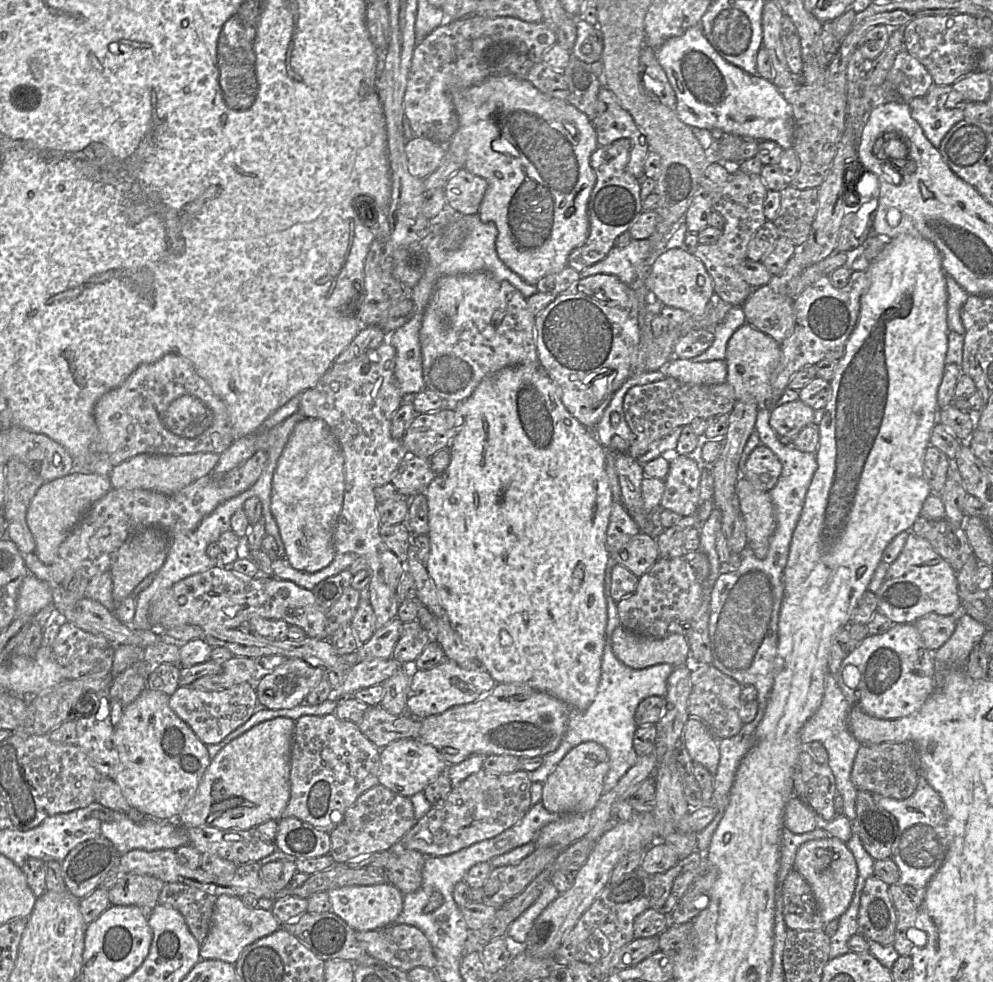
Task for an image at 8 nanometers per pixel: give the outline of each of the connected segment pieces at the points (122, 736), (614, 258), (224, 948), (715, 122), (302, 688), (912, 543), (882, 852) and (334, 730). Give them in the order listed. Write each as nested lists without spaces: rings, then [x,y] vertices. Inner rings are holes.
[[[145,687],[130,704],[122,708],[112,742],[119,757],[119,772],[113,781],[120,787],[128,803],[146,818],[176,820],[195,796],[211,758],[207,747],[169,706],[170,696]]]
[[[632,239],[630,243],[624,247],[615,245],[602,260],[579,272],[580,278],[602,273],[614,275],[627,285],[632,284],[637,278],[640,280],[645,279],[646,284],[646,278],[648,277],[651,268],[649,266],[650,250],[651,247],[648,239]]]
[[[222,894],[216,899],[208,936],[200,945],[200,958],[202,960],[221,960],[234,965],[247,946],[273,934],[281,926],[282,924],[271,911],[261,908],[249,909],[244,906],[240,897]]]
[[[699,25],[688,28],[681,36],[668,39],[654,50],[675,92],[676,115],[684,124],[707,130],[717,129],[723,134],[751,137],[758,141],[775,141],[784,150],[793,147],[794,119],[791,105],[771,80],[748,74],[724,60],[705,38]]]
[[[286,658],[269,671],[262,671],[255,689],[258,703],[268,709],[293,708],[324,678],[326,671],[299,658]]]
[[[914,533],[908,534],[898,558],[889,565],[885,581],[876,596],[877,610],[894,624],[914,623],[928,613],[947,616],[961,612],[956,572],[927,539]]]
[[[857,791],[855,810],[852,832],[857,833],[864,849],[874,860],[891,859],[897,835],[894,816],[877,805],[867,791]]]
[[[334,714],[305,715],[295,721],[291,751],[290,799],[282,818],[295,817],[331,833],[343,820],[345,811],[364,792],[379,784],[380,751],[359,729],[358,724]]]

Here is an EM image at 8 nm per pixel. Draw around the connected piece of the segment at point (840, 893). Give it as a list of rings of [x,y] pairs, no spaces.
[[[832,836],[807,841],[796,853],[794,869],[810,885],[825,923],[838,919],[847,910],[855,889],[857,865],[846,843]]]

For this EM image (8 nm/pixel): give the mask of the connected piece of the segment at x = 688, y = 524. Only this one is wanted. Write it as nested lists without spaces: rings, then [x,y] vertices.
[[[697,514],[682,516],[678,523],[673,524],[672,527],[663,529],[656,537],[655,541],[657,543],[660,558],[677,558],[684,556],[684,541],[688,530],[692,527],[699,527],[700,536],[700,523],[697,518]]]

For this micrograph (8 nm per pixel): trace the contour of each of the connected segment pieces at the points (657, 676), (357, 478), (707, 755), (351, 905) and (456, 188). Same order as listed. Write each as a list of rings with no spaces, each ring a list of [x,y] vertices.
[[[613,563],[608,564],[605,572],[604,593],[607,601],[607,626],[601,664],[601,678],[595,698],[585,710],[570,708],[567,730],[559,747],[543,757],[543,763],[539,768],[528,772],[532,783],[539,782],[544,784],[548,776],[572,748],[583,742],[593,741],[603,746],[608,753],[609,770],[603,785],[603,793],[608,793],[638,761],[638,755],[633,748],[633,737],[637,729],[635,712],[639,703],[651,696],[666,696],[667,679],[674,666],[668,663],[660,663],[644,669],[633,669],[623,664],[613,652],[612,633],[621,625],[617,603],[611,596],[613,567]]]
[[[388,340],[351,362],[336,364],[334,361],[314,387],[301,393],[298,409],[304,417],[323,419],[340,444],[344,456],[345,491],[342,509],[333,534],[333,544],[337,553],[349,552],[364,557],[372,570],[372,578],[364,595],[367,596],[374,610],[377,628],[397,618],[400,604],[396,591],[406,571],[405,564],[382,540],[381,522],[377,512],[378,502],[374,495],[376,487],[391,482],[392,474],[402,460],[408,456],[402,440],[395,439],[391,435],[392,417],[402,404],[403,397],[394,377],[395,363],[396,350]]]
[[[689,717],[683,730],[682,744],[692,762],[701,764],[714,777],[719,764],[719,747],[706,725]]]
[[[388,881],[369,886],[346,886],[327,892],[331,902],[331,912],[356,932],[378,930],[394,924],[403,909],[404,894]]]
[[[464,167],[459,169],[449,179],[445,186],[447,210],[449,210],[451,213],[459,213],[461,215],[478,214],[487,187],[488,184],[484,178],[477,175],[473,175]]]

